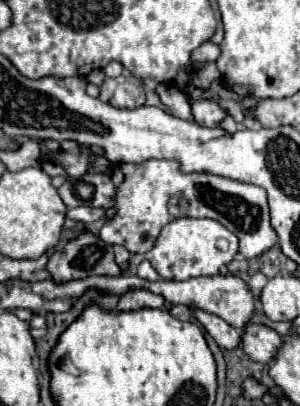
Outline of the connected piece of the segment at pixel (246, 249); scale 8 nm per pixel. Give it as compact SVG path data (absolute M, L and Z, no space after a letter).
M146 160L140 164L116 166L118 198L116 215L106 220L100 230L104 242L122 244L132 254L144 254L156 244L160 230L182 216L212 218L232 230L240 240L240 254L244 258L256 258L270 250L278 236L270 226L266 190L254 184L244 184L224 176L208 172L180 172L178 160Z

